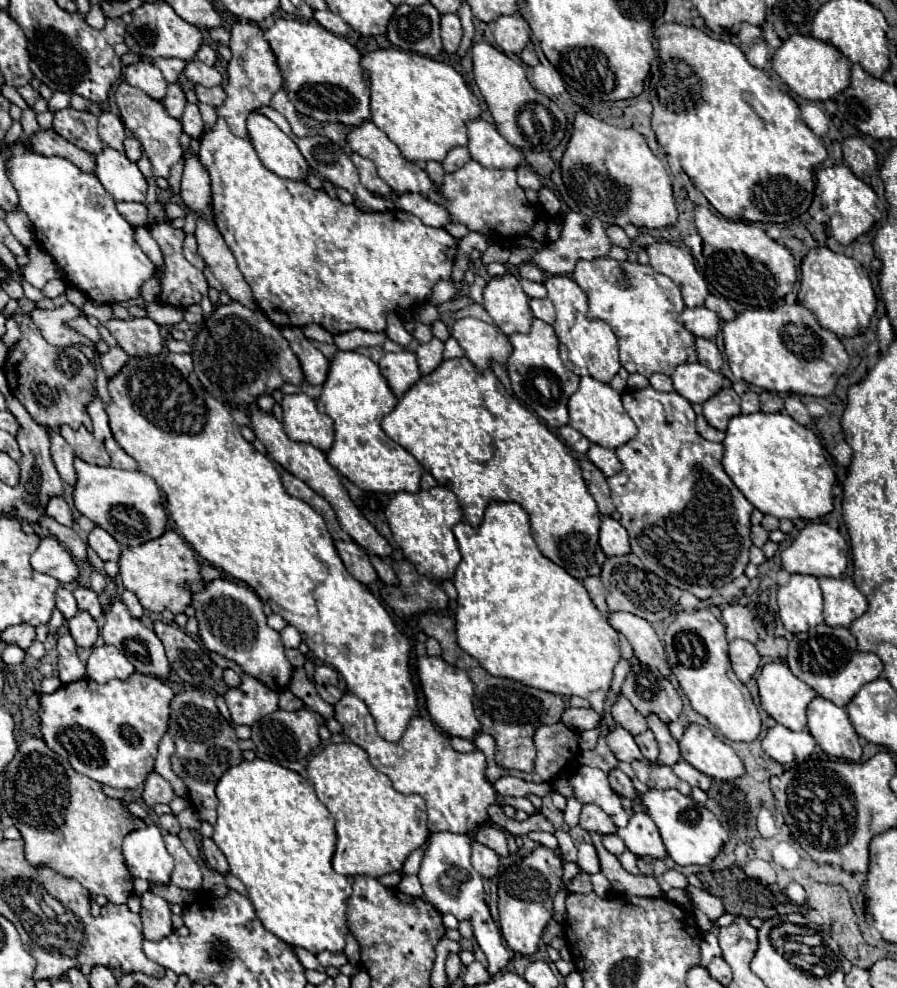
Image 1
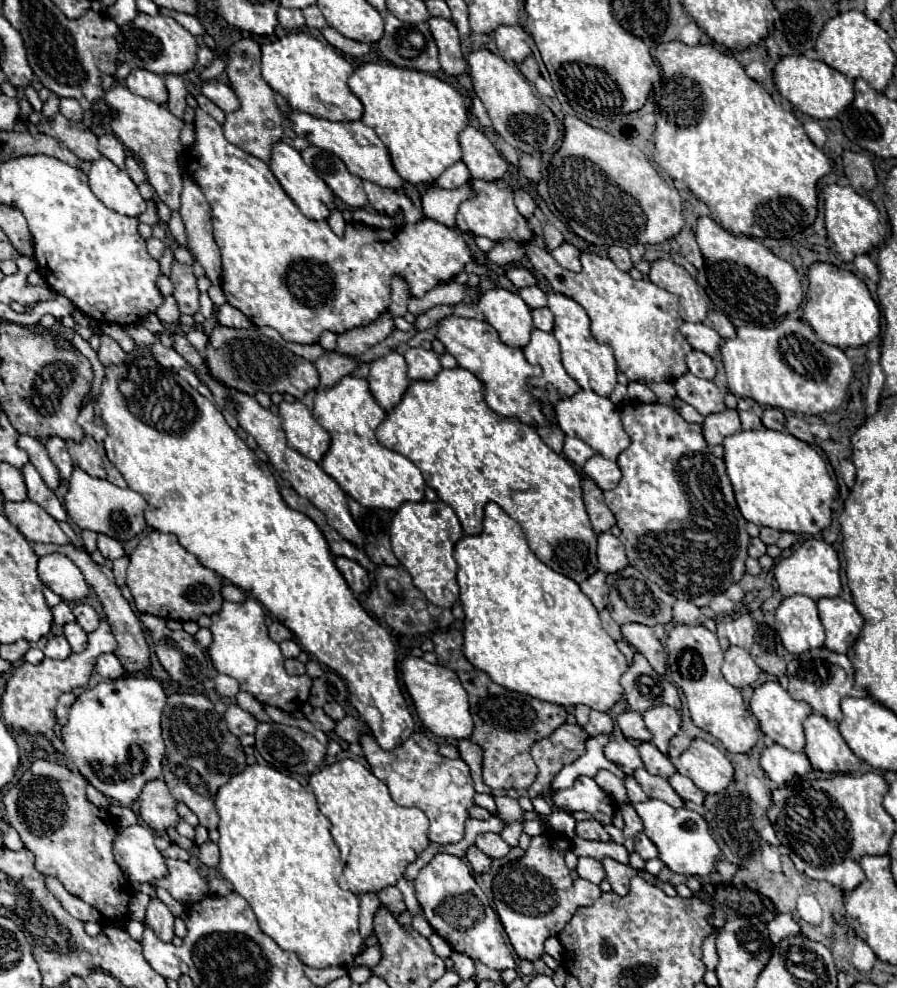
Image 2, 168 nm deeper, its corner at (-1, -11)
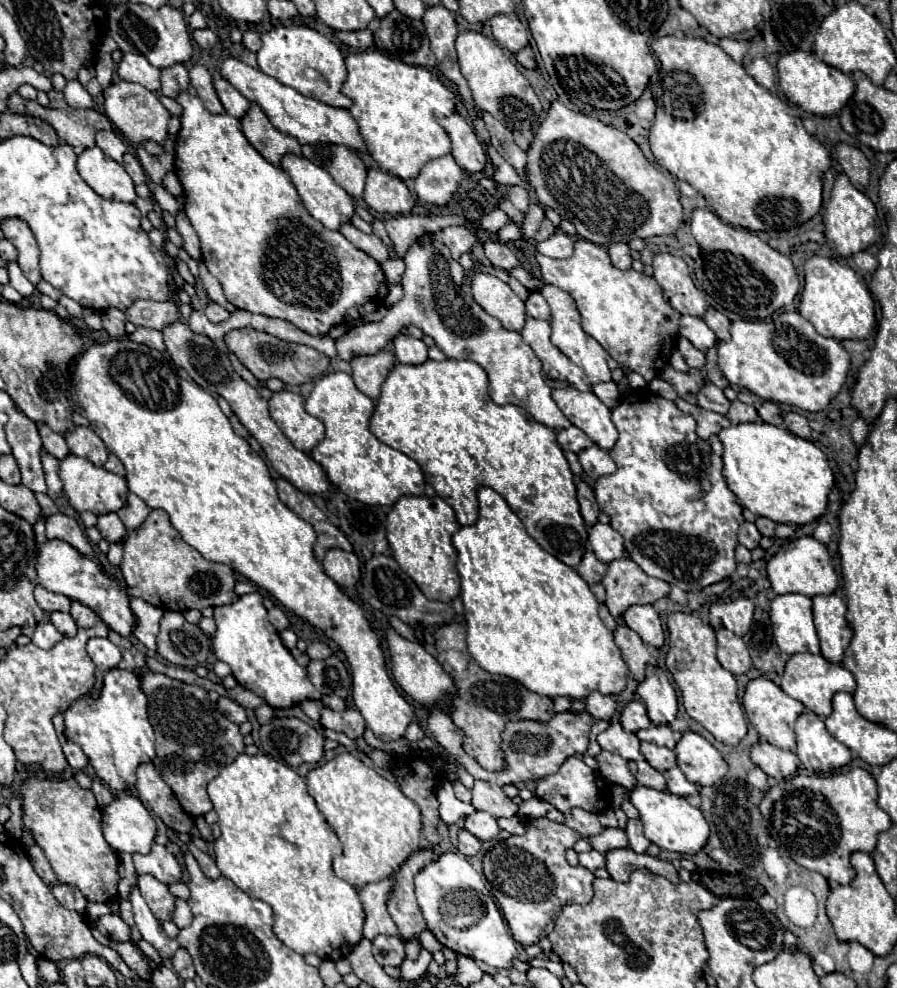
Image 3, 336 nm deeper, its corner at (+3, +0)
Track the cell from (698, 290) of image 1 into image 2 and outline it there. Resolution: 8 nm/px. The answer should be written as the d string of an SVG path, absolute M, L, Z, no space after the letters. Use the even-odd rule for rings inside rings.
M657 259L651 263L649 279L657 287L675 293L679 297L683 321L691 321L691 323L705 321L709 307L699 293L697 281L681 265L673 263L671 259Z

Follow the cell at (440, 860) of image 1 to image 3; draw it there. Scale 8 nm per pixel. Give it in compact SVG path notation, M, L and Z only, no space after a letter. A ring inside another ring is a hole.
M449 852L441 854L439 860L427 864L413 880L415 900L427 922L427 928L435 938L457 954L481 960L491 968L511 968L517 958L517 944L511 930L495 906L489 890L483 884L481 874L467 862L465 856Z

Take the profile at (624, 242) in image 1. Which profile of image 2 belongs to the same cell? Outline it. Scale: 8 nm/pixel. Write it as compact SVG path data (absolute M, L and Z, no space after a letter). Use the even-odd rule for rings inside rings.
M609 247L609 257L611 261L621 269L621 271L629 271L633 267L631 263L631 257L629 257L629 251L625 247Z

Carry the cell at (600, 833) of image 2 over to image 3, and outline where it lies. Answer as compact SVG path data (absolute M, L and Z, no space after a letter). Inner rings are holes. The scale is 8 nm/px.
M573 808L569 814L565 814L565 824L569 828L577 830L583 838L589 838L589 836L603 832L603 826L601 826L597 814L591 814L583 808Z

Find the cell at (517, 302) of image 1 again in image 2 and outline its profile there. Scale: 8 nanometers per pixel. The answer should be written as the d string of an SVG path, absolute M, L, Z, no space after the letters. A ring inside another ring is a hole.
M503 287L485 291L479 299L479 309L505 345L523 349L529 343L533 329L531 309L517 293Z

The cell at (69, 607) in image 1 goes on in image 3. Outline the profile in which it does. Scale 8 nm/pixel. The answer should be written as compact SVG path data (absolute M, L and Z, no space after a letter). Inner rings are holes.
M37 586L35 588L35 600L37 604L45 610L45 612L69 612L71 608L71 600L67 596L61 596L61 594L53 594L49 590L45 590L43 586Z

